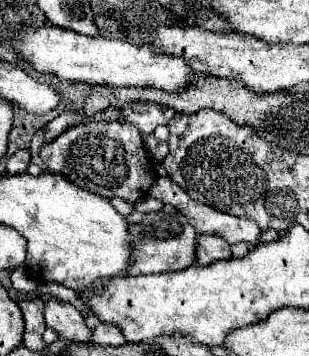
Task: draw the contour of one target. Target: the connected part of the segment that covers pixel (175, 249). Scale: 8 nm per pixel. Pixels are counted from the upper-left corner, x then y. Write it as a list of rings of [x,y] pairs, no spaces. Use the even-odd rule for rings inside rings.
[[[165,205],[157,213],[147,213],[143,219],[129,227],[131,235],[131,251],[133,251],[133,265],[127,269],[127,275],[145,275],[145,273],[171,273],[191,267],[195,263],[195,229],[185,219],[185,215],[177,213],[175,207]]]

